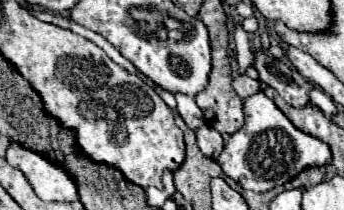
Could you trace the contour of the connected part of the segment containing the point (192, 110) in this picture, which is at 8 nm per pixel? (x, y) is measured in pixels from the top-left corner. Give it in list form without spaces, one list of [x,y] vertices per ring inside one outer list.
[[[177,93],[175,99],[177,99],[177,111],[179,111],[179,115],[183,117],[183,121],[185,121],[185,125],[189,129],[197,131],[199,127],[205,125],[203,123],[203,111],[199,111],[199,105],[195,103],[193,97],[183,95],[183,93]]]

